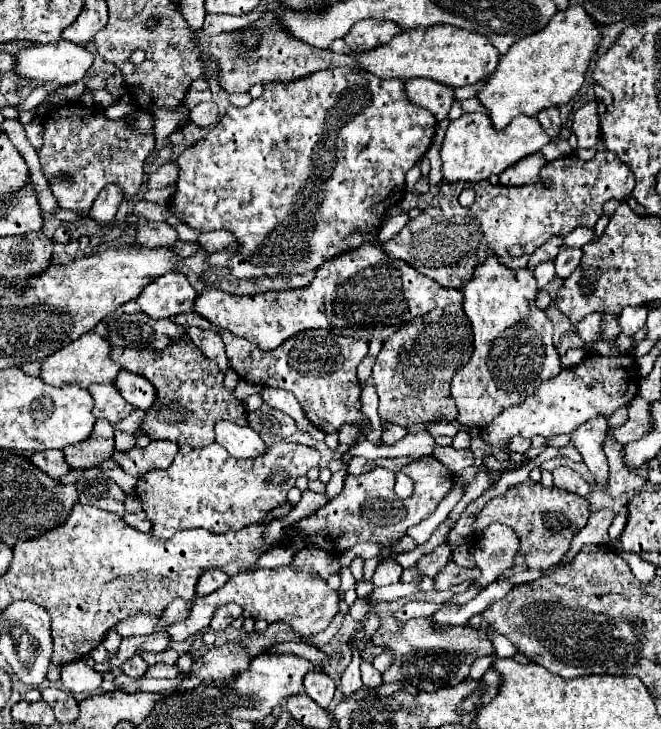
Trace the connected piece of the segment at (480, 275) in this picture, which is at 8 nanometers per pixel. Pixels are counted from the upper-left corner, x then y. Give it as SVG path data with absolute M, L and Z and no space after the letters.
M488 255L488 259L476 267L476 273L472 281L462 289L464 293L464 313L468 315L472 323L474 333L474 353L472 359L458 369L458 373L452 377L450 393L458 407L458 423L466 427L484 429L492 423L496 415L500 415L504 409L522 403L526 397L534 395L538 385L546 379L556 377L558 373L558 353L552 343L552 325L544 311L540 311L534 305L534 299L538 295L536 279L530 269L506 269L498 263L498 257Z

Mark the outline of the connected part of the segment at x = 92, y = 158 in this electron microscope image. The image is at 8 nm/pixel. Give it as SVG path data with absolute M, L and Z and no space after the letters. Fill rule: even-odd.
M64 103L54 107L44 123L44 145L38 155L60 209L86 215L100 189L110 183L120 185L126 199L134 197L144 183L144 159L156 145L150 127L152 115L148 113L138 113L134 127L130 127L124 119L110 121L94 107L84 107L82 103ZM60 175L68 175L70 183L60 179Z

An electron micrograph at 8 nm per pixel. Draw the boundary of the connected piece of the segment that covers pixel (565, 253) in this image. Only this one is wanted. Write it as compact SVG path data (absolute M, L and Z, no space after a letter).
M560 249L554 265L556 265L556 277L560 279L568 279L572 275L572 271L578 267L582 259L582 251L580 249Z

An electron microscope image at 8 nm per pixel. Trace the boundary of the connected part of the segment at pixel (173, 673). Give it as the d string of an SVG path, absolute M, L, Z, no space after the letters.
M156 663L146 671L146 677L154 677L154 679L176 679L178 675L180 671L176 665L164 665L164 663Z

